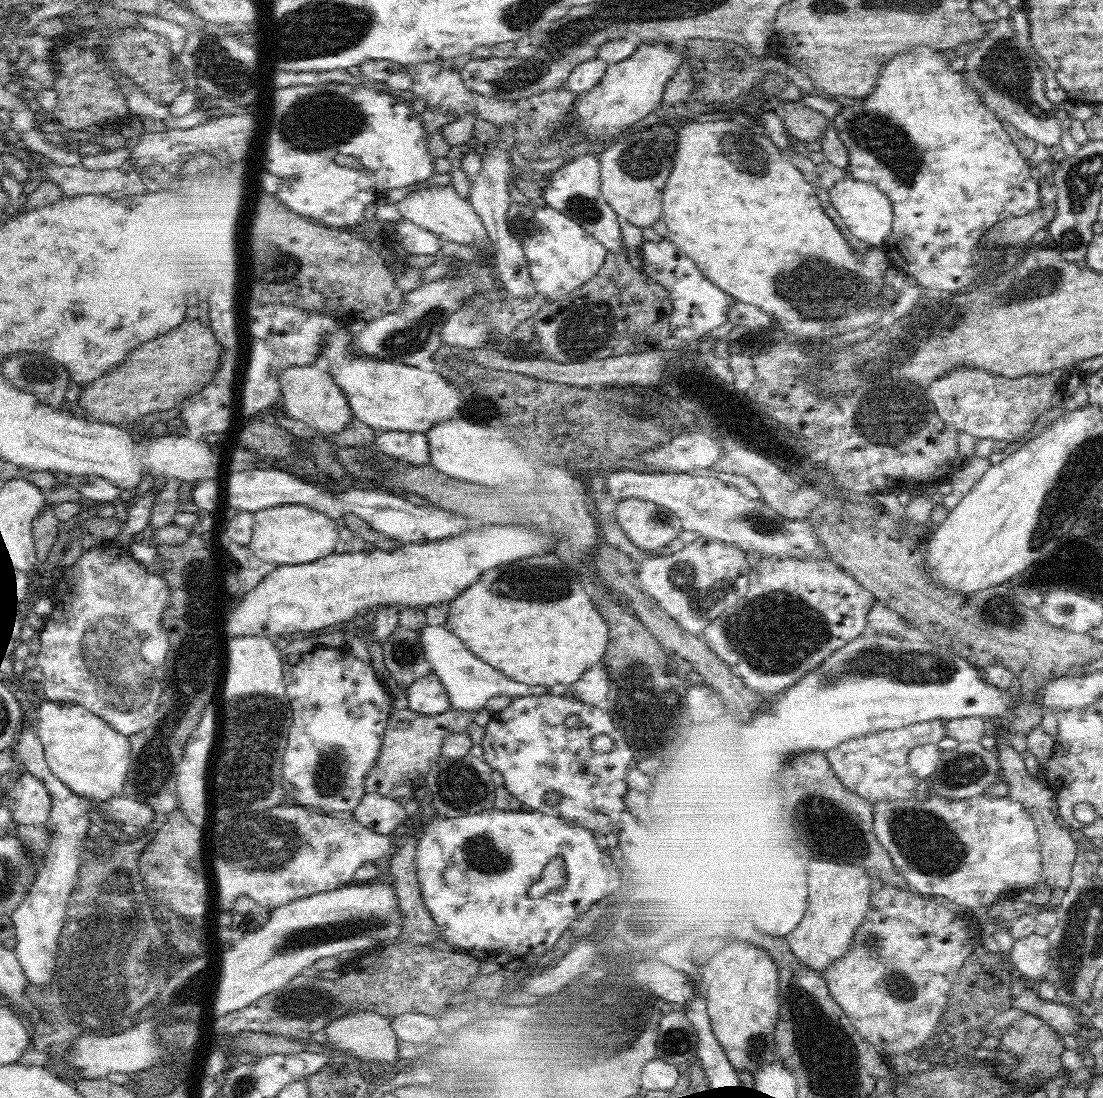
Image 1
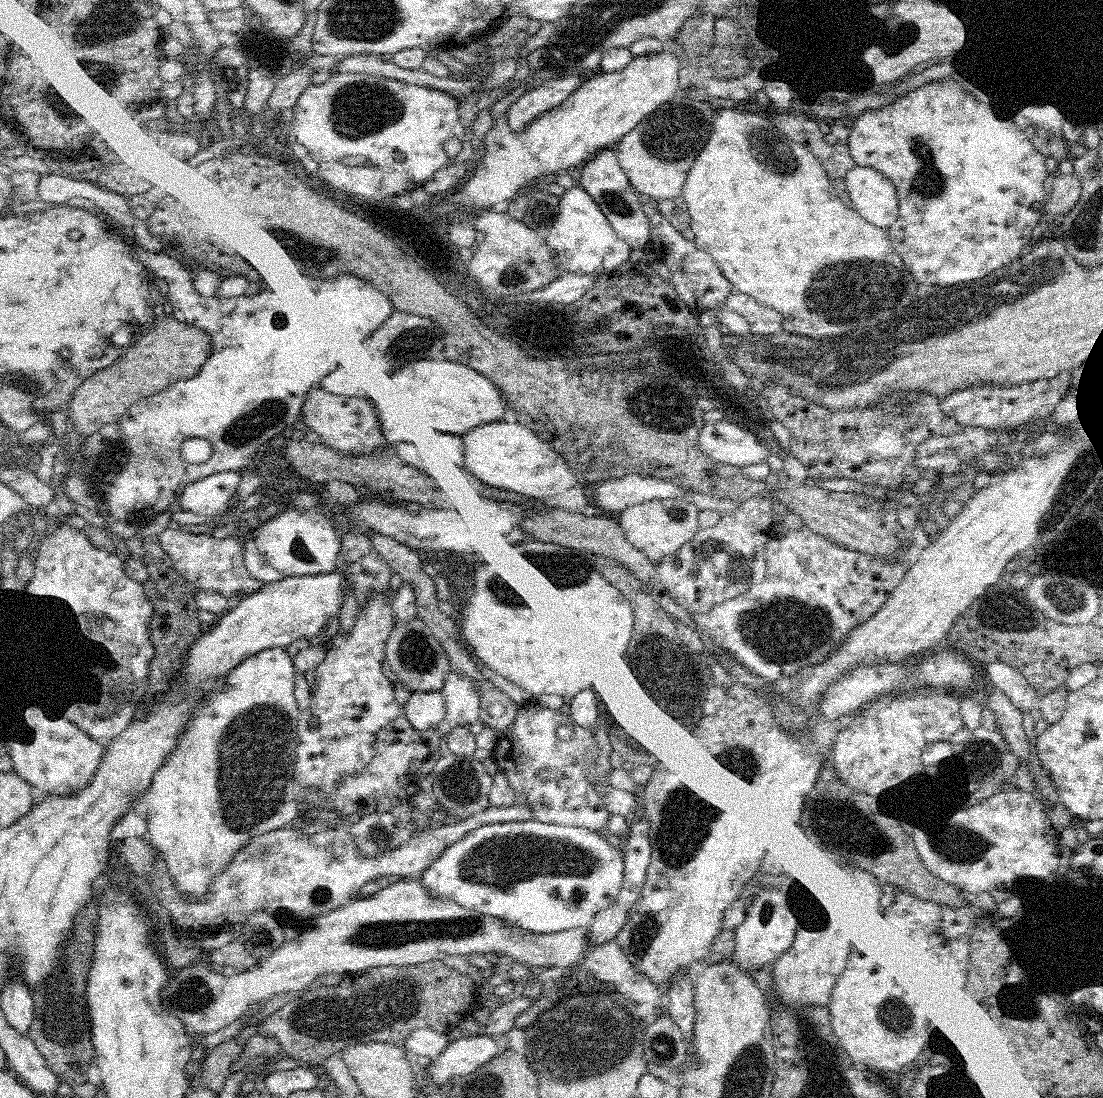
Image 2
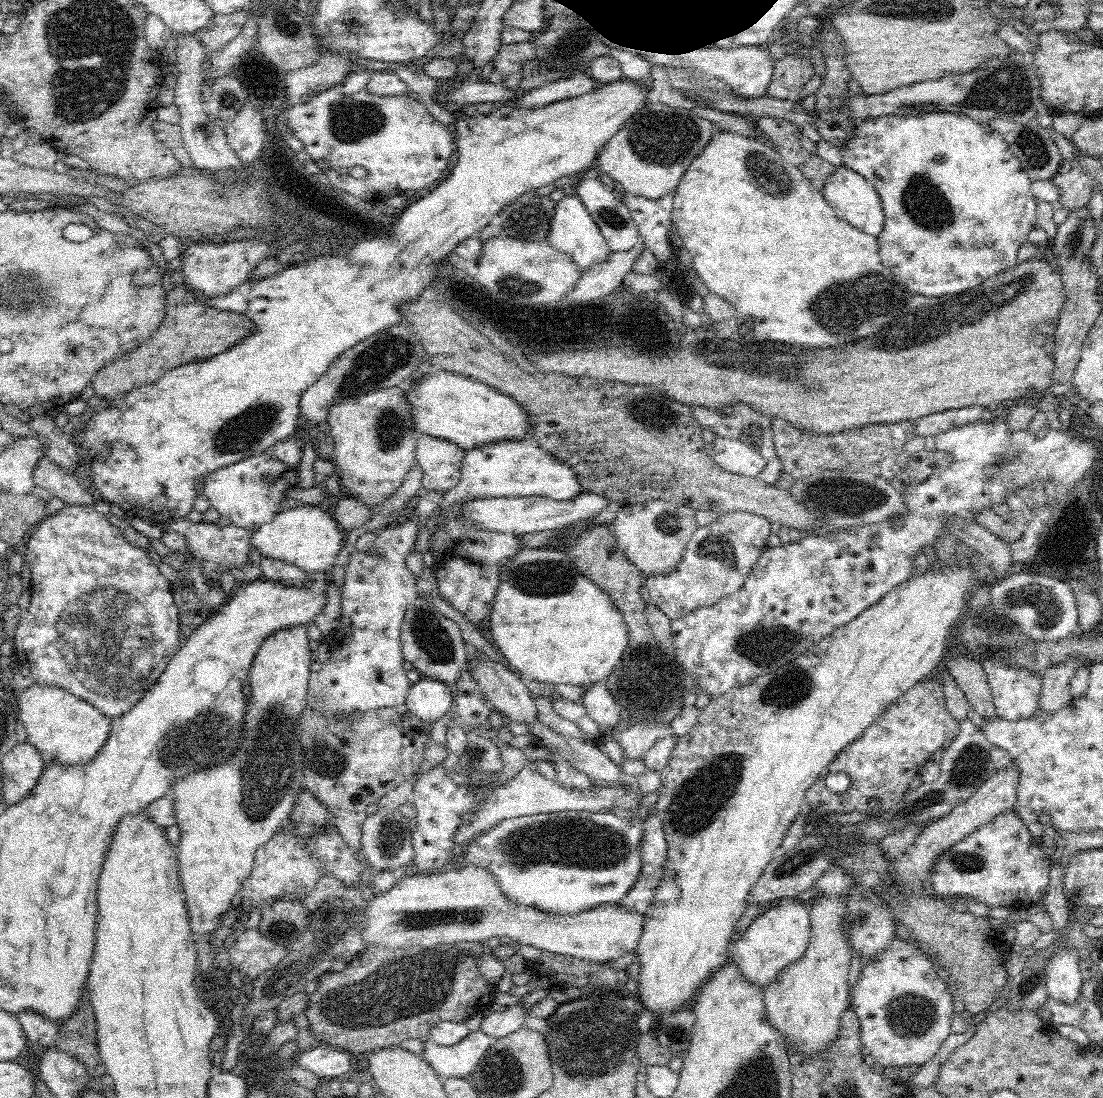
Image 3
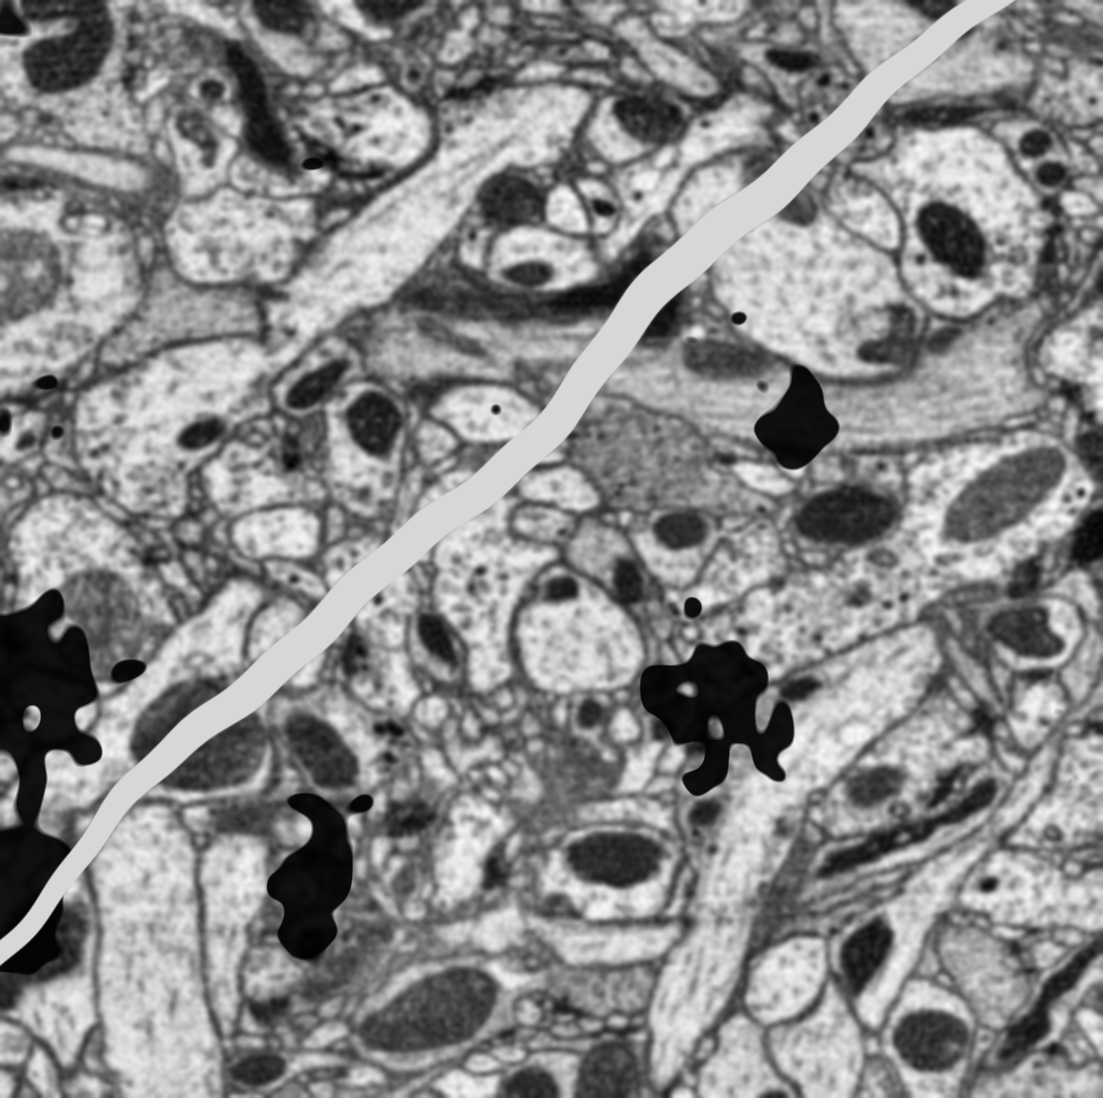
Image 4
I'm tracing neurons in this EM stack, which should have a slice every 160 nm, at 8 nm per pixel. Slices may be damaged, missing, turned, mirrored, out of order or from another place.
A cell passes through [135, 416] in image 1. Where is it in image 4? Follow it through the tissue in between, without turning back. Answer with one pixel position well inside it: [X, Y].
[175, 312]

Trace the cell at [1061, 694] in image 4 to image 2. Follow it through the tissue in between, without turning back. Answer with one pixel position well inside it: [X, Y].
[1003, 676]

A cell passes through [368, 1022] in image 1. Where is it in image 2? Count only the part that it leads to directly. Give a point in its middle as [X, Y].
[381, 1072]

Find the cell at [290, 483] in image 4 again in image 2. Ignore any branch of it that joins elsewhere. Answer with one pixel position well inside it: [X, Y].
[213, 496]

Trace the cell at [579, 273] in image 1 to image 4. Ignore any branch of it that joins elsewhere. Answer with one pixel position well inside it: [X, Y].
[564, 210]

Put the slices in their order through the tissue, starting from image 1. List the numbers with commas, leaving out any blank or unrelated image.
1, 2, 3, 4

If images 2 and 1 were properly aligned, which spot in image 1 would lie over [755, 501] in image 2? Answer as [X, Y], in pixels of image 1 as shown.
[741, 509]

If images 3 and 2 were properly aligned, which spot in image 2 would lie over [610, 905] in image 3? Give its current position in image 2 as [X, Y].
[599, 915]

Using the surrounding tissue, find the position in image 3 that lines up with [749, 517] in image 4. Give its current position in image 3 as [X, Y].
[737, 505]

